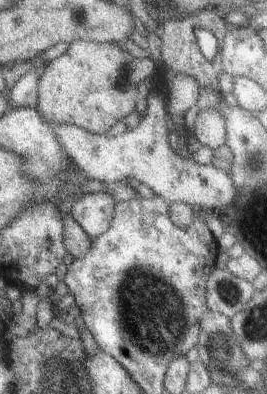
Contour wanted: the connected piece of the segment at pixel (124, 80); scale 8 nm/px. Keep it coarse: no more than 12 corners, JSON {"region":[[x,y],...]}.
{"region":[[75,39],[46,63],[41,117],[106,134],[158,65]]}

